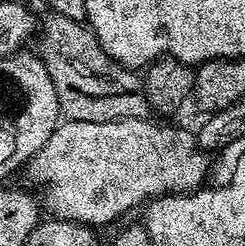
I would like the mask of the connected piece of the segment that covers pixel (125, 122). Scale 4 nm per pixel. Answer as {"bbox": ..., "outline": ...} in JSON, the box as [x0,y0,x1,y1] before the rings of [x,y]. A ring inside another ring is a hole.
{"bbox":[28,118,210,228],"outline":[[[120,118],[114,122],[62,121],[47,136],[47,144],[28,162],[29,178],[37,186],[45,186],[48,213],[65,222],[83,222],[100,228],[128,212],[132,206],[140,207],[146,200],[156,200],[166,194],[183,194],[202,189],[209,174],[210,155],[197,144],[197,135],[191,129],[160,126],[149,118]]]}

